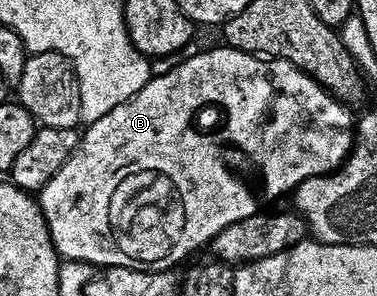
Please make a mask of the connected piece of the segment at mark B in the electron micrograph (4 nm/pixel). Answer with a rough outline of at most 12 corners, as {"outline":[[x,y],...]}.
{"outline":[[201,50],[39,192],[62,259],[173,270],[331,174],[345,106]]}

